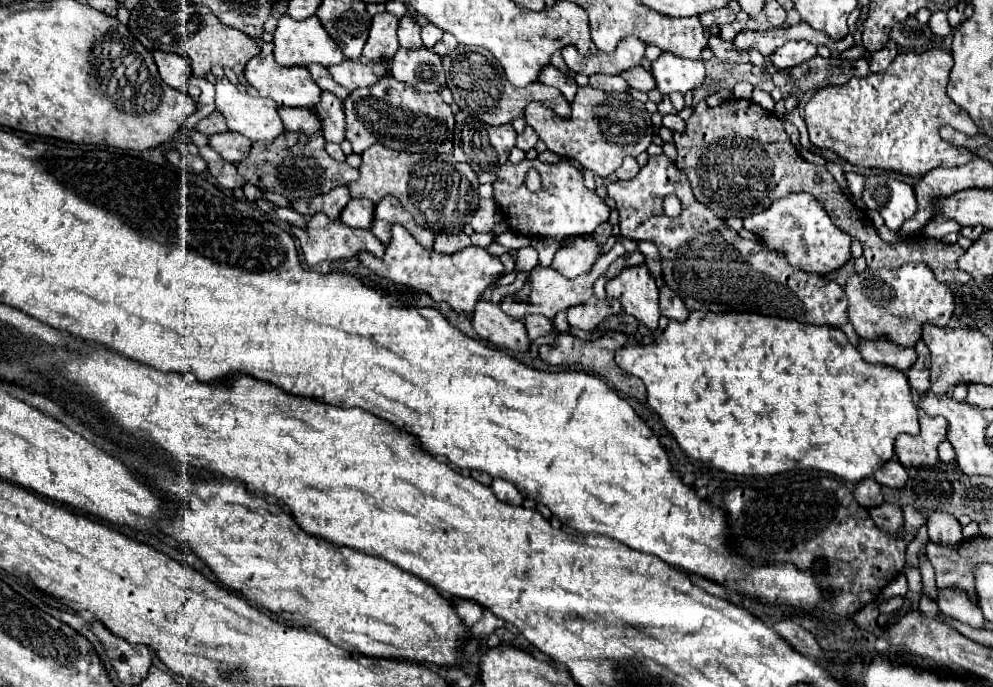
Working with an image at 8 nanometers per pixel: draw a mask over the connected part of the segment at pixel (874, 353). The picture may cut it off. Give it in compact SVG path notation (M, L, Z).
M878 336L876 340L862 340L858 342L858 350L862 352L862 358L872 360L872 364L886 364L892 368L898 368L906 372L910 364L916 360L914 348L904 348L892 342L886 336Z

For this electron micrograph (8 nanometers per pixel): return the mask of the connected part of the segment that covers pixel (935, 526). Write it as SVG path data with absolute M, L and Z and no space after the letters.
M932 512L928 516L928 536L940 544L960 544L962 542L962 526L948 512Z

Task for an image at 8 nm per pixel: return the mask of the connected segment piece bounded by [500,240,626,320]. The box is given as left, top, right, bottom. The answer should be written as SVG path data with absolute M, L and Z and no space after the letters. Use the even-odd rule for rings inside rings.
M616 240L616 244L610 248L610 252L606 252L606 254L598 260L598 264L592 268L590 274L578 276L578 278L574 278L574 280L564 278L560 272L554 272L554 268L546 268L546 266L540 266L540 264L538 264L538 266L534 266L534 268L530 270L530 274L528 274L528 284L530 284L530 296L528 296L528 300L516 300L516 298L514 298L516 294L508 294L508 296L502 298L500 308L502 308L508 316L518 318L518 320L522 320L526 314L542 314L542 316L546 316L546 318L552 320L560 310L566 310L568 306L574 306L574 304L584 304L584 302L592 296L592 282L594 282L600 274L604 274L604 272L608 270L608 266L610 266L618 256L622 256L624 252L626 252L624 246Z

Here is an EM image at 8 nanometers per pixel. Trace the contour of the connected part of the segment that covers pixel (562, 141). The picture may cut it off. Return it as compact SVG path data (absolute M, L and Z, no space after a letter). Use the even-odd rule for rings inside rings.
M580 86L568 118L558 116L542 102L530 102L524 108L524 120L532 126L548 150L580 162L598 176L612 174L626 156L638 156L652 142L652 120L646 106L626 92L604 92L592 86Z

